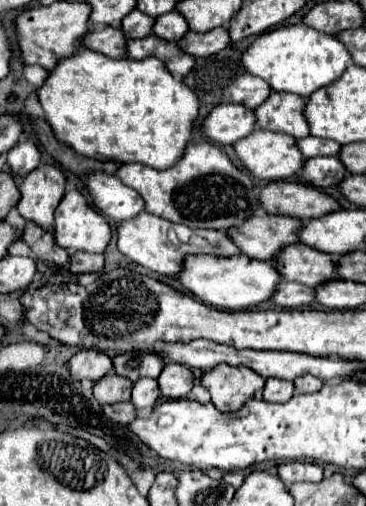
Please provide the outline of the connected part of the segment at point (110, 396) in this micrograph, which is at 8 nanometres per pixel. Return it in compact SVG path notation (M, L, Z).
M110 373L96 381L94 385L94 397L100 405L106 403L120 403L120 401L130 401L132 393L132 381L126 377L118 377L116 373Z

